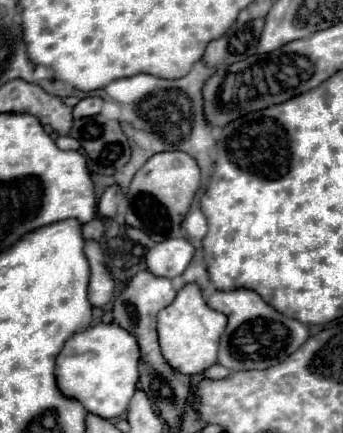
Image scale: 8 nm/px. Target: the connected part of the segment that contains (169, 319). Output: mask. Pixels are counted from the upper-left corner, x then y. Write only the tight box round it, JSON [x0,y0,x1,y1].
[159,284,227,376]

